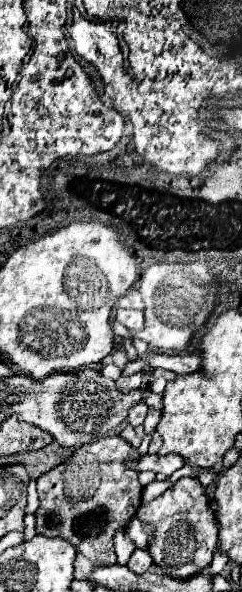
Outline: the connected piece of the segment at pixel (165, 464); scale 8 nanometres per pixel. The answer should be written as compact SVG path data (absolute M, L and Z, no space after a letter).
M146 454L146 456L142 456L138 462L128 462L128 466L136 466L138 472L142 472L142 470L152 470L152 472L156 472L156 474L172 476L178 468L184 466L184 460L182 460L182 458L176 458L174 454L164 456L164 458Z

